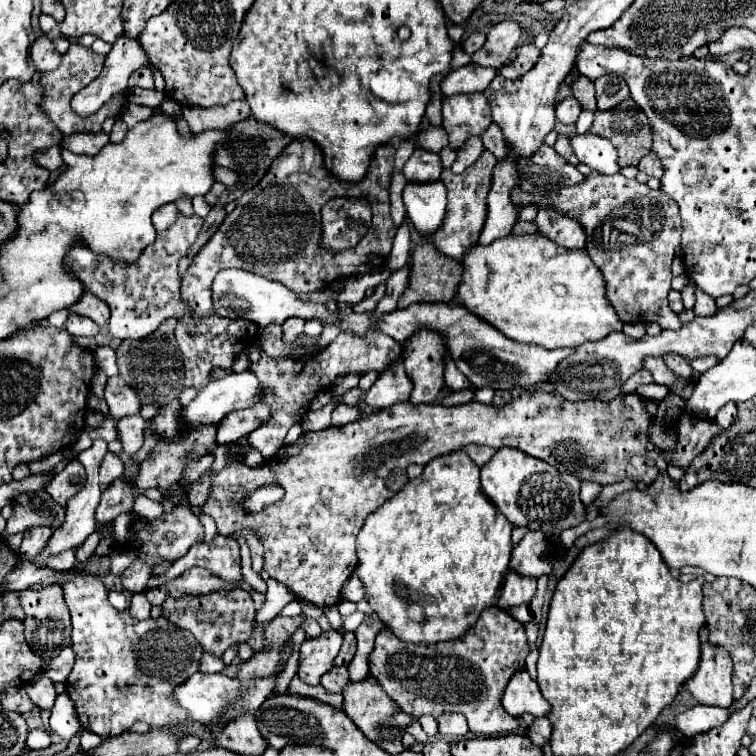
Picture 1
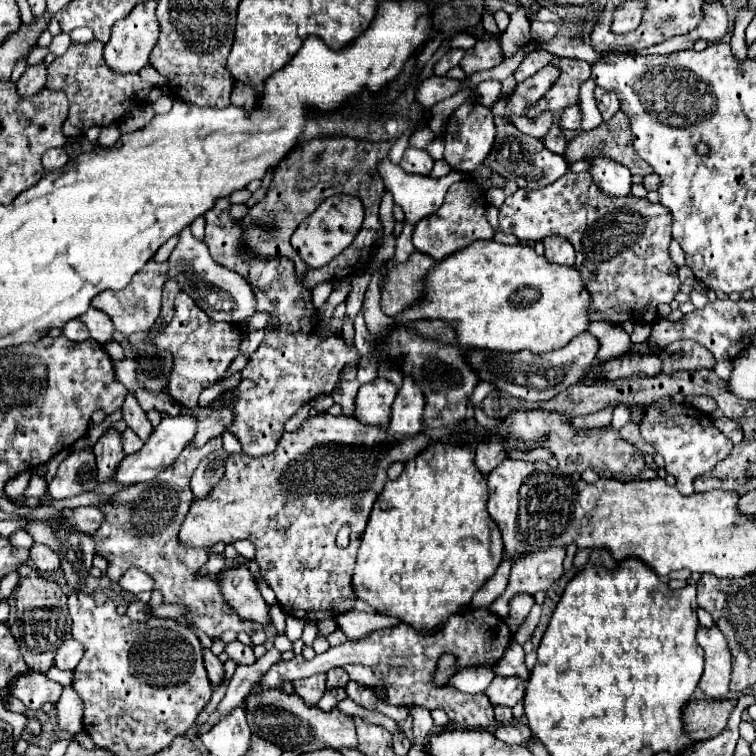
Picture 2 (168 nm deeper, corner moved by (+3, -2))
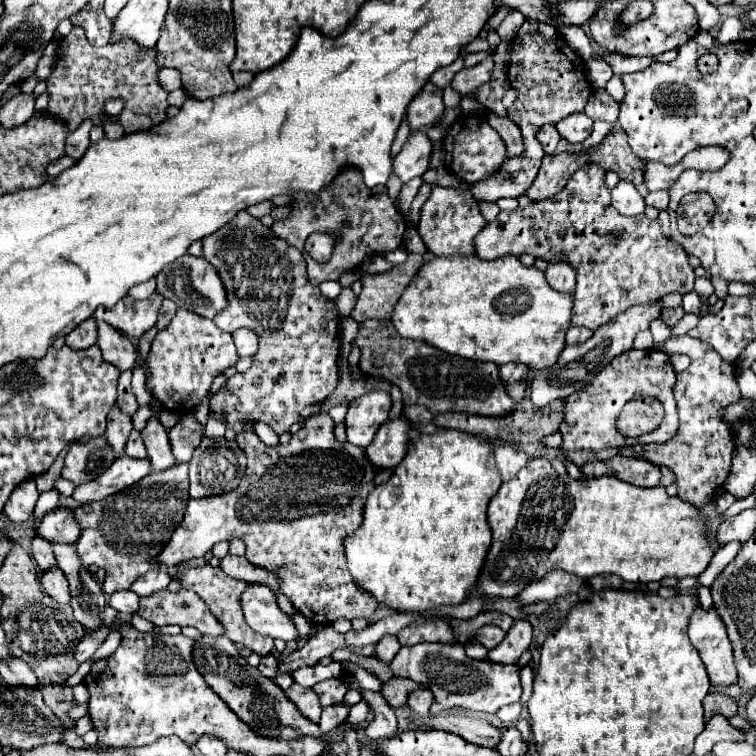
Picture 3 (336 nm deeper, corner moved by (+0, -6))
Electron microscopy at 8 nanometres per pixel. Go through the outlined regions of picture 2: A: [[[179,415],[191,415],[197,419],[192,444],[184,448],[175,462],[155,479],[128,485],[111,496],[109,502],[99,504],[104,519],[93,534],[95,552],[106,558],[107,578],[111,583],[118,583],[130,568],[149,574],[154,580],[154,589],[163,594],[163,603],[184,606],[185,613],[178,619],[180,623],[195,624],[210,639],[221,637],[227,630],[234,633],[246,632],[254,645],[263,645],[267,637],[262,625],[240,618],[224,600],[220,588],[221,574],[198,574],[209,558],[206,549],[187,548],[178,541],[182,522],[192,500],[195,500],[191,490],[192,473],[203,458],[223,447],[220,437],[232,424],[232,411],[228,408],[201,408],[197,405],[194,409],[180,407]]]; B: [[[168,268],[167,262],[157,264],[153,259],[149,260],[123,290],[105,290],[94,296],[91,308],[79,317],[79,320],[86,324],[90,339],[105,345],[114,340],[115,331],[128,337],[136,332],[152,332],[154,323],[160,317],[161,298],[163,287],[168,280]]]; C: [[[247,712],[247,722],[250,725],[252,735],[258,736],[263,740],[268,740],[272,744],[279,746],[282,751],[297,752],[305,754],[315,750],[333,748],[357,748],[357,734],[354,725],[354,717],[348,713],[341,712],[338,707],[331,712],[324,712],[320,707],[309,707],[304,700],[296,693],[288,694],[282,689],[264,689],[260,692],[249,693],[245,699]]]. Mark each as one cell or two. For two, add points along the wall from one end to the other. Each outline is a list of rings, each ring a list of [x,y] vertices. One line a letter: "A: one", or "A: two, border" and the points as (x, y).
A: two, border (219, 438), (211, 438), (198, 447), (192, 445)
B: two, border (91, 307), (100, 309), (111, 321), (112, 327), (115, 330)
C: one

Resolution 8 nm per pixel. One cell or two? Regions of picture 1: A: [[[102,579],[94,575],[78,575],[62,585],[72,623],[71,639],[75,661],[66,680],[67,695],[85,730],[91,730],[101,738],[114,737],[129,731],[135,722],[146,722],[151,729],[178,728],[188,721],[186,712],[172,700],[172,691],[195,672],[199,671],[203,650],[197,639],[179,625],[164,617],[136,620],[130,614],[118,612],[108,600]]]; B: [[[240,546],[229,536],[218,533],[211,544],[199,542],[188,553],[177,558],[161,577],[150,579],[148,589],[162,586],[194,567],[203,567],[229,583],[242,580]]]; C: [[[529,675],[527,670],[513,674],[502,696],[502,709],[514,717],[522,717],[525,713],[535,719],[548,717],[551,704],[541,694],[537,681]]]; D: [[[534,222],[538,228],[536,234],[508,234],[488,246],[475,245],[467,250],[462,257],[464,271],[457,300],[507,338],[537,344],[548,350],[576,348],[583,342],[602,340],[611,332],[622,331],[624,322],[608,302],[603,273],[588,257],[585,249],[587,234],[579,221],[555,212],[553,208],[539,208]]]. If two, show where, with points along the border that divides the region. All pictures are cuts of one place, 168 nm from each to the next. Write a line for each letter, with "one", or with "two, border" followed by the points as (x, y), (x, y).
A: one
B: one
C: one
D: two, border (538, 230), (556, 243), (567, 248), (584, 248)

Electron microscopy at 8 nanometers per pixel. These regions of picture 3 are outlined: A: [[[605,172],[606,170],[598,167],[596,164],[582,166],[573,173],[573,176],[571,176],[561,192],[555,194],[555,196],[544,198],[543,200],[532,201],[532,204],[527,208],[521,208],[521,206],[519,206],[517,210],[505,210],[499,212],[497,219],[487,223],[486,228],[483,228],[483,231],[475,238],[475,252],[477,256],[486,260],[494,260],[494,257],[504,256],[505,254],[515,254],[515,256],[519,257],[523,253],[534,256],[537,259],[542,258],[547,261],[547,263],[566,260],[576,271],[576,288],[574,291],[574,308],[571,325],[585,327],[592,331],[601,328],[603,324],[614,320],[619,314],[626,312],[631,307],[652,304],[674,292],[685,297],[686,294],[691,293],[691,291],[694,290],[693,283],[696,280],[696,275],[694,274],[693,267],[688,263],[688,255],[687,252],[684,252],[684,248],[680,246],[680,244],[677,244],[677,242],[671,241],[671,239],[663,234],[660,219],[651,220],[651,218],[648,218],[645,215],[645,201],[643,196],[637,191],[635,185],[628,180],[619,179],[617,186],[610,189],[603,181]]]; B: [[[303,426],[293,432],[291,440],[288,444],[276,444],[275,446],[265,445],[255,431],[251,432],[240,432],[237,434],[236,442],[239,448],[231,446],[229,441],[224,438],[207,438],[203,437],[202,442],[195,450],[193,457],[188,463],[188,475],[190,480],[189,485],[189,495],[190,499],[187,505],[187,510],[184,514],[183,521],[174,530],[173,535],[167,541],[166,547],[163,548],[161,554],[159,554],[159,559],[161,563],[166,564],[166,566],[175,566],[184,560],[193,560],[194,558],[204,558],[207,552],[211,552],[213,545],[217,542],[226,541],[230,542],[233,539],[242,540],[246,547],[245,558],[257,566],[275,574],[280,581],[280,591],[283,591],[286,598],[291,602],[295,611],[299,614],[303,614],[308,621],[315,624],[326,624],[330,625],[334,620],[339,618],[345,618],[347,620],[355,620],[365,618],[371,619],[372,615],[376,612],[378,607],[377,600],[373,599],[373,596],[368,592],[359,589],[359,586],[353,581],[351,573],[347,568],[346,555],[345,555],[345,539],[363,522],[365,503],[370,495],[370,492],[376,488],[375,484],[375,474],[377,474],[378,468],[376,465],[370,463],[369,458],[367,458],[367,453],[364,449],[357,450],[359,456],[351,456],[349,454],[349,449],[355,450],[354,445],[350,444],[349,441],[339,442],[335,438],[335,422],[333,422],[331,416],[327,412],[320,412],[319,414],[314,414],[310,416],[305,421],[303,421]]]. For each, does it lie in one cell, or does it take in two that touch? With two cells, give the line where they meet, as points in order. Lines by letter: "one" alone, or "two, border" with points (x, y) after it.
A: two, border (610, 189), (610, 203), (621, 213), (627, 215), (643, 213)
B: two, border (239, 447), (245, 456), (245, 467), (238, 485), (223, 493), (190, 499)

